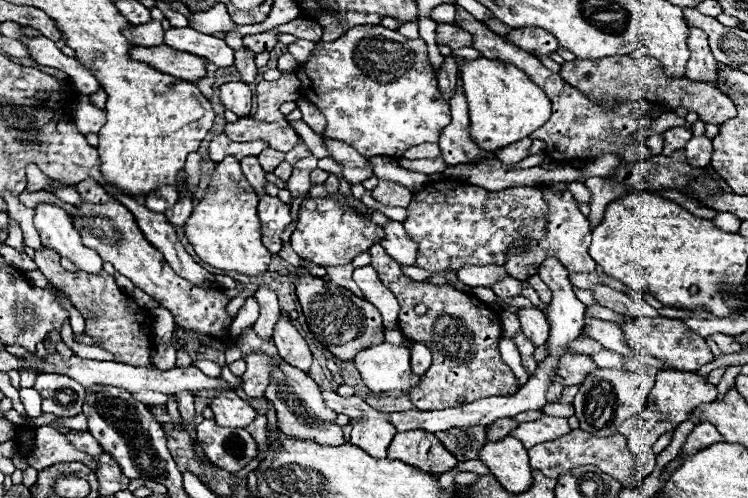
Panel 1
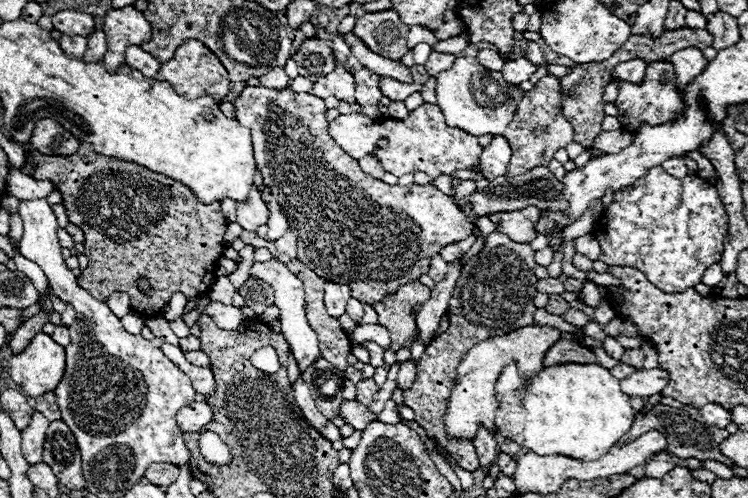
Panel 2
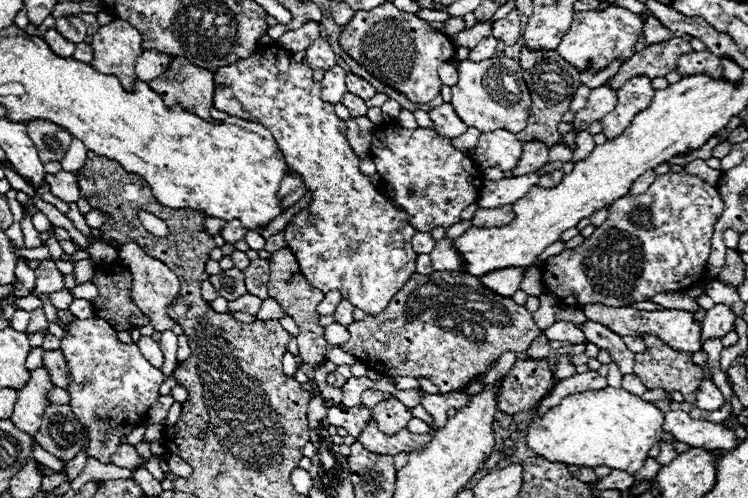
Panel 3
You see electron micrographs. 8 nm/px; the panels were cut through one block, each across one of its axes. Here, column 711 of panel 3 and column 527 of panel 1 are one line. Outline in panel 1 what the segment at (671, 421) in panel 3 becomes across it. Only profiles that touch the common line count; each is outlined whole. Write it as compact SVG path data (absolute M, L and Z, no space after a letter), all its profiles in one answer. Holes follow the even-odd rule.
M542 416L540 420L520 424L518 428L514 428L510 432L510 436L522 440L526 448L532 448L532 446L536 446L540 442L548 442L552 438L560 438L560 436L568 434L568 430L570 430L570 426L568 426L566 418Z

